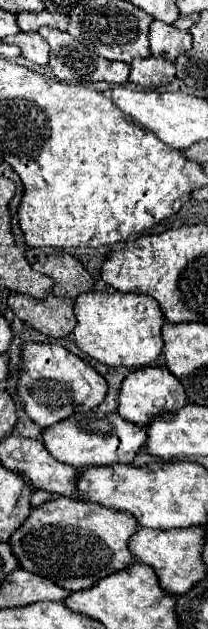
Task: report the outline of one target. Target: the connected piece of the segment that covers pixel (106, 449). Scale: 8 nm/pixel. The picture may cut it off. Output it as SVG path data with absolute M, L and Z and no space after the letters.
M100 410L74 414L44 430L46 450L60 462L90 468L90 466L112 466L112 464L132 464L134 456L146 444L146 428L124 420L120 414L104 414Z

